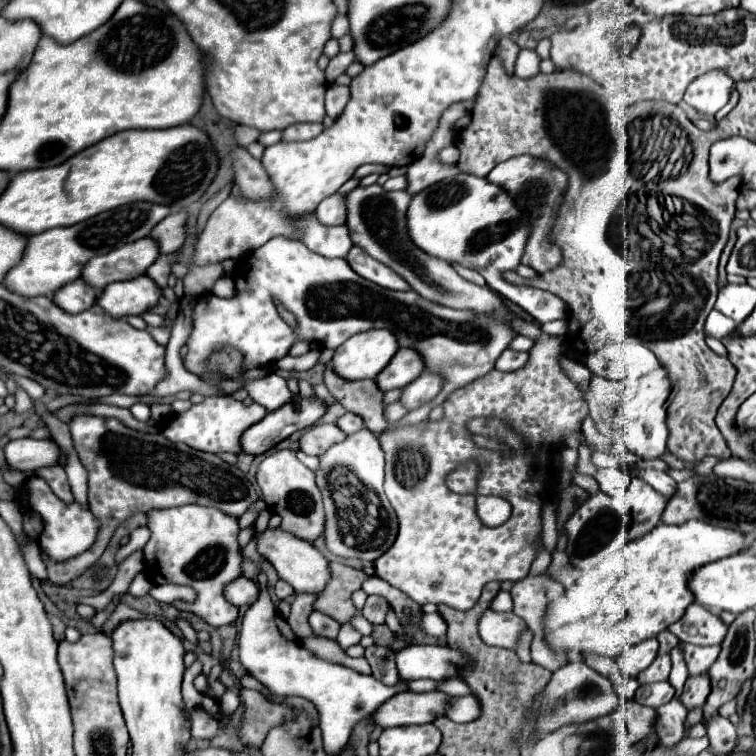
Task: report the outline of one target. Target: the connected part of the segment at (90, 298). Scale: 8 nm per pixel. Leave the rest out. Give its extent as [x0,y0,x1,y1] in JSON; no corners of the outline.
[54,278,98,314]

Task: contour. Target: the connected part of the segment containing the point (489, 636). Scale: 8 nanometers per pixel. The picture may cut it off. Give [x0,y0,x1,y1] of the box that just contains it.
[480,610,526,650]

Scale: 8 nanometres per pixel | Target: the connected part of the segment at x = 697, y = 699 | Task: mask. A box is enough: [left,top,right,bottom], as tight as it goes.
[680,674,710,710]

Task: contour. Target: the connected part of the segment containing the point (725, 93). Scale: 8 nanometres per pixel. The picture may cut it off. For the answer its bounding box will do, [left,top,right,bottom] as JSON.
[684,70,734,116]

